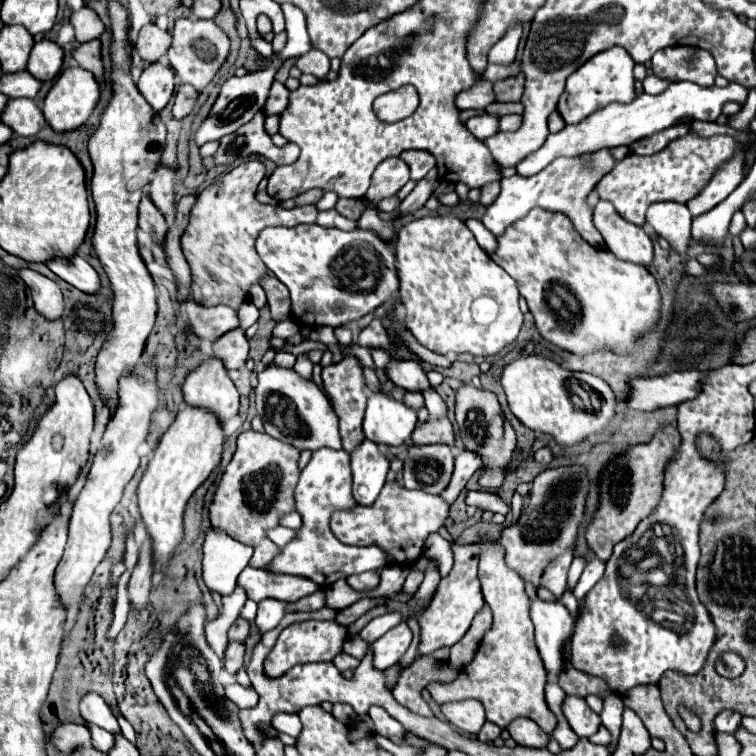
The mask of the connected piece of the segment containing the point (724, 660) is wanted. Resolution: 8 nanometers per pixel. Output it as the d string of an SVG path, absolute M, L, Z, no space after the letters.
M727 650L727 652L723 652L723 654L719 656L719 660L715 662L715 670L717 670L719 676L733 680L733 678L737 678L737 676L743 674L745 662L743 662L743 658L741 658L737 652Z

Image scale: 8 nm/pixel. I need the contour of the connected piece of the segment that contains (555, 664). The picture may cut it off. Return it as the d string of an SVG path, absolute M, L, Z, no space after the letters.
M539 596L531 600L531 622L535 626L535 640L545 664L545 670L551 676L557 676L565 670L563 644L573 632L573 616L563 606L563 602L547 602Z

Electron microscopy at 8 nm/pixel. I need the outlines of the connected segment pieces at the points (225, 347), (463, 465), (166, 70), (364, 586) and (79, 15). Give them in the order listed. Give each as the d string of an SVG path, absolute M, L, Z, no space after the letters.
M235 330L235 332L229 332L227 336L221 336L219 340L215 340L213 354L219 356L229 370L239 370L247 362L249 342L241 330Z
M461 450L455 458L455 470L453 470L453 476L451 476L451 482L449 486L441 492L441 498L447 502L447 504L453 504L455 498L461 494L461 490L465 488L467 480L479 470L479 456L475 456L475 452L467 452L467 450Z
M161 62L149 64L143 70L137 86L139 86L139 92L143 94L143 98L149 100L149 104L155 112L163 110L167 106L167 102L171 100L173 88L175 88L173 76L175 74L173 74L171 66L161 64Z
M375 570L371 572L363 572L363 574L353 574L347 578L347 584L353 588L353 590L359 590L359 592L371 592L377 588L379 584L379 574Z
M81 8L71 14L71 24L75 26L75 38L77 42L99 38L103 34L103 24L93 8Z

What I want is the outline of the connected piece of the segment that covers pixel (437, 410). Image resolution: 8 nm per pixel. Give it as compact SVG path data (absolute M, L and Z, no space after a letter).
M433 388L423 390L423 396L425 396L425 406L427 406L427 410L429 410L431 416L435 416L435 418L439 418L439 416L447 416L445 402L443 402L443 398L441 398Z

